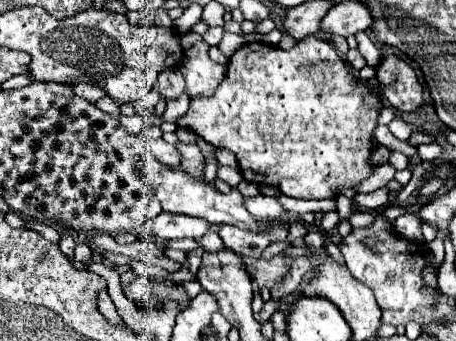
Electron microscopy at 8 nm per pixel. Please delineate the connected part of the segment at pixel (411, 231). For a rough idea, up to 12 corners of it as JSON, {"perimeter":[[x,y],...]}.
{"perimeter":[[405,212],[397,218],[397,228],[413,242],[423,242],[421,220]]}

